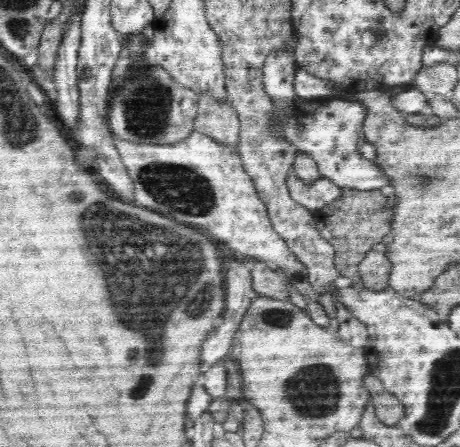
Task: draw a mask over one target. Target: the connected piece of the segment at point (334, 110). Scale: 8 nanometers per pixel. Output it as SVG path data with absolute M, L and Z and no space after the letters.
M294 33L289 47L272 50L263 65L265 92L272 103L275 103L275 111L279 115L285 114L283 124L275 125L281 129L279 137L287 141L299 153L306 153L312 157L318 165L322 178L332 181L342 189L372 191L382 185L390 185L390 181L384 175L380 175L378 165L363 159L359 152L359 146L365 141L363 123L367 109L363 103L336 97L326 103L316 103L296 95L293 82L298 69L294 57L296 43L298 43L298 36Z

